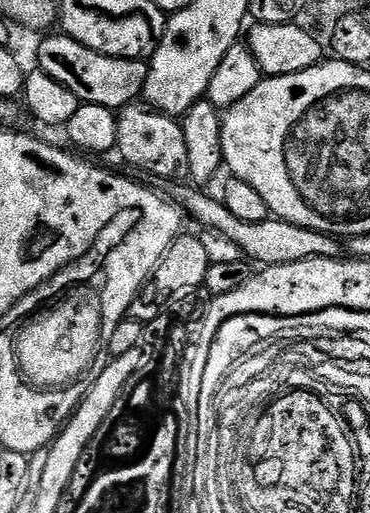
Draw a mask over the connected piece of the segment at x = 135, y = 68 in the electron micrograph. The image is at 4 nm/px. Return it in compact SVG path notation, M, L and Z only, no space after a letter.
M64 35L49 37L37 49L36 68L51 75L55 83L63 83L86 105L102 105L114 111L120 111L132 105L145 92L149 66L144 60L132 61L126 57L108 57L99 51L83 47L75 39Z

